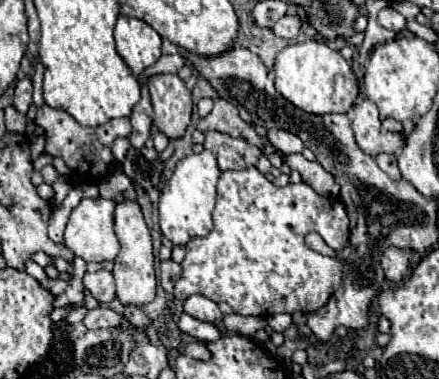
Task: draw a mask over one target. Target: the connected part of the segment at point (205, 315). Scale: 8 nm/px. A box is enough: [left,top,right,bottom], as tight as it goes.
[184,296,224,328]

